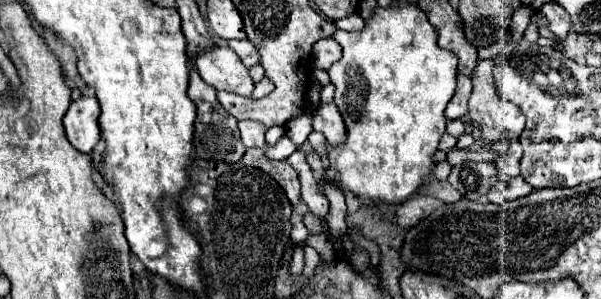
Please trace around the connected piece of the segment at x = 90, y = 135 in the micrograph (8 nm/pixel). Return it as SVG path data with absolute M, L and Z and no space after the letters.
M82 96L80 100L74 100L70 104L64 116L64 128L70 144L76 150L90 154L98 144L100 140L98 116L100 116L100 106L96 96Z

